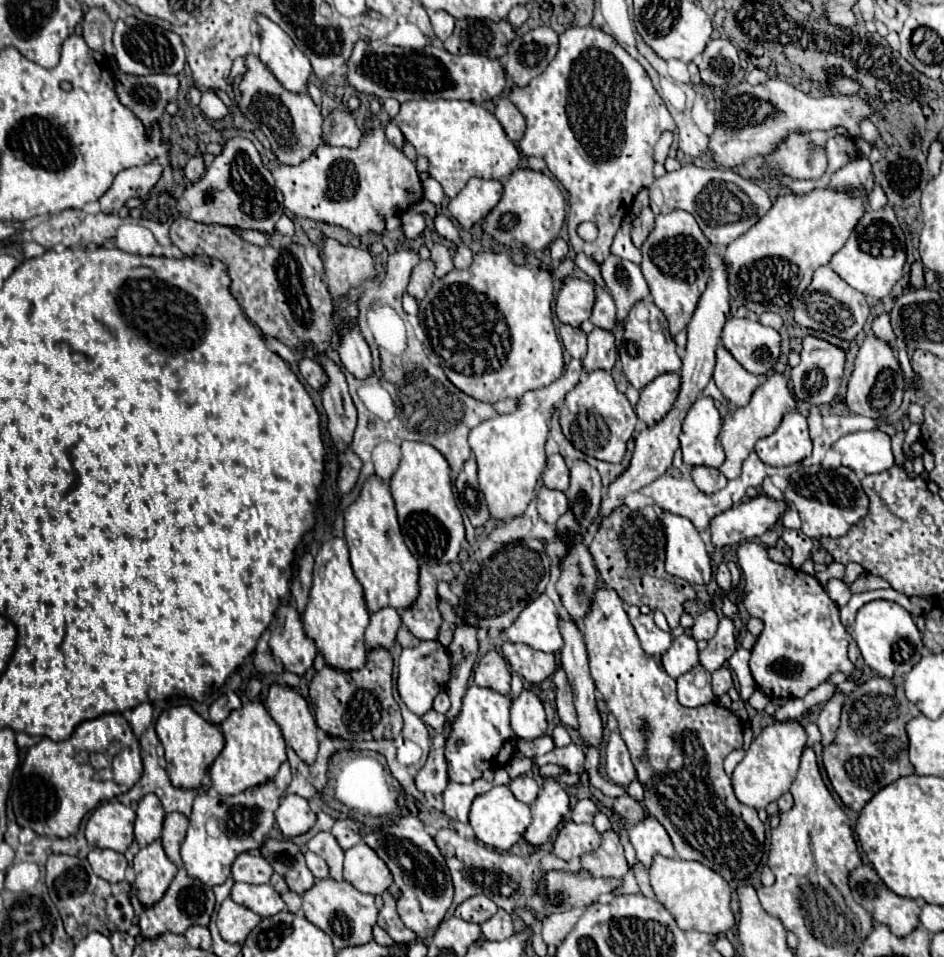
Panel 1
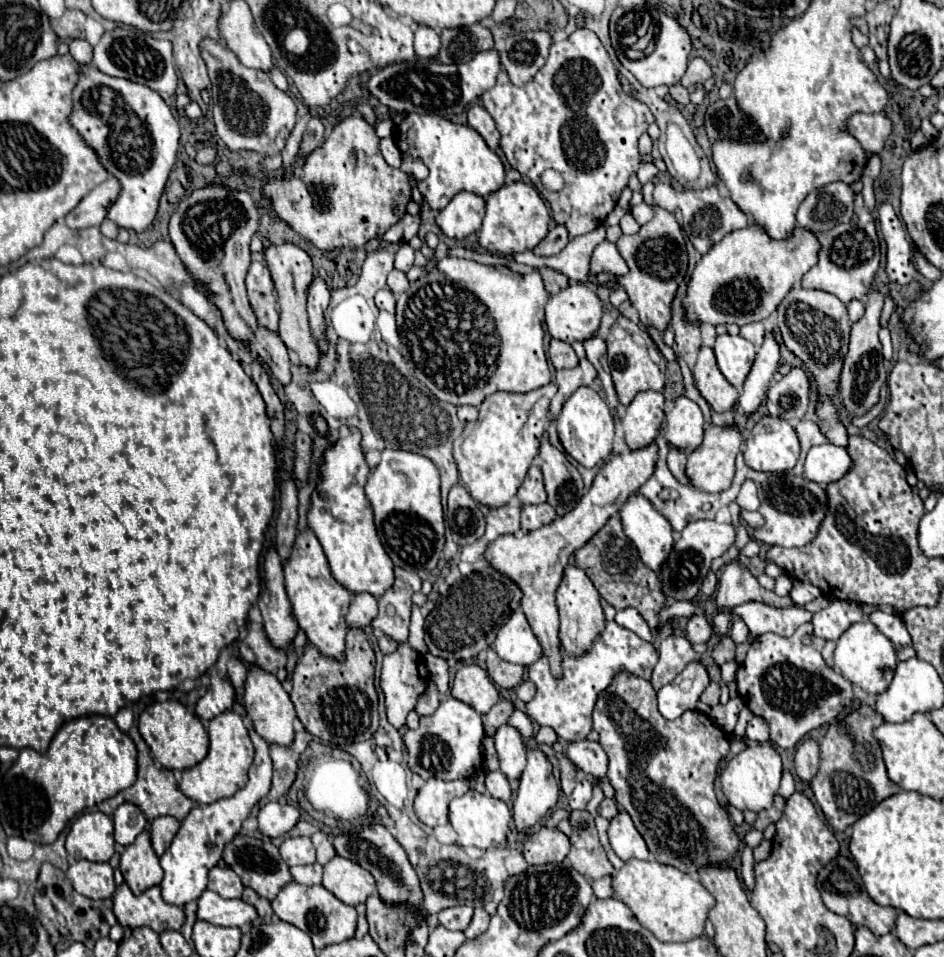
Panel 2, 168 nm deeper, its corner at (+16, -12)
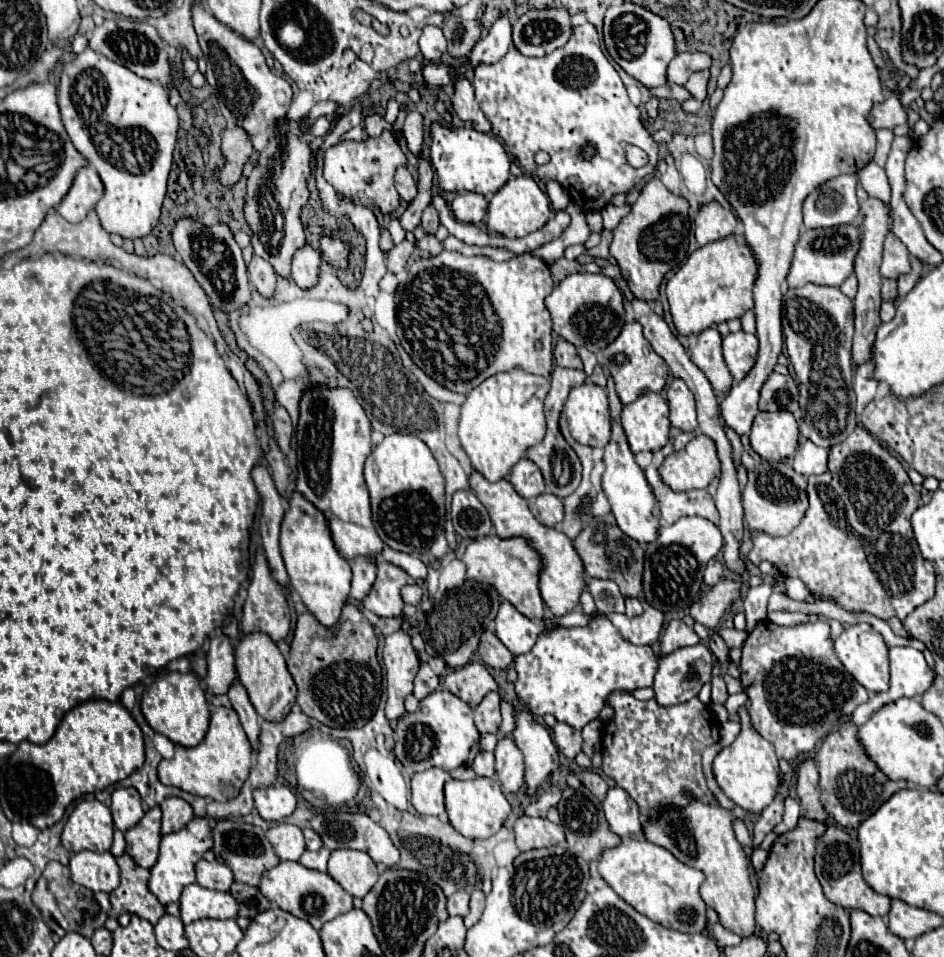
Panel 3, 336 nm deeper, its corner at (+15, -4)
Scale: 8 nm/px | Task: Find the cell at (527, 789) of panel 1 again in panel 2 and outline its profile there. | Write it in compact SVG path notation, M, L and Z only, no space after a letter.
M494 770L494 772L488 772L486 774L486 778L484 778L484 782L486 782L486 790L494 796L494 798L500 798L500 800L504 800L504 802L508 802L510 800L510 784L508 784L508 778L502 774L502 772L498 772L498 770Z

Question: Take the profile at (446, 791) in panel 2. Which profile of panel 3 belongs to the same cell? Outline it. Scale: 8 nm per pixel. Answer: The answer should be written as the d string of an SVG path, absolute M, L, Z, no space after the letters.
M429 768L411 778L411 804L419 814L439 816L445 812L445 782L449 782L449 772L441 768Z

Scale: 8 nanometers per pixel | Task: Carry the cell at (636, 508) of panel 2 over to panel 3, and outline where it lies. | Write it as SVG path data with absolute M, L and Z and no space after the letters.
M605 368L605 376L607 376L607 394L609 394L609 406L611 406L611 418L613 418L613 436L609 440L609 444L605 446L605 474L603 474L603 492L611 504L611 510L617 518L617 524L619 528L631 536L633 540L637 540L639 544L649 544L653 540L657 540L657 532L659 532L659 518L657 514L653 512L655 510L655 496L653 496L653 490L649 488L647 480L645 480L645 474L643 470L635 464L633 460L633 452L627 444L627 436L621 428L621 420L619 420L619 414L621 414L621 400L615 392L615 384L613 384L613 378L611 378L611 372Z

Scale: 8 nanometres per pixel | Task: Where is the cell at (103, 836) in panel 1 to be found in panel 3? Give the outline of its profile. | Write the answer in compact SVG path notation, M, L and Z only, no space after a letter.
M81 800L63 828L61 844L67 852L107 852L113 844L111 810L99 800Z

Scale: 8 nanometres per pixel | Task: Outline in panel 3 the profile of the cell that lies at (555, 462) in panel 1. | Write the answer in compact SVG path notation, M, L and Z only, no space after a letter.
M523 458L513 468L509 482L513 484L515 492L521 494L523 498L535 498L535 496L541 496L541 492L545 492L545 482L543 482L541 470L537 468L537 464L533 464L527 458Z

